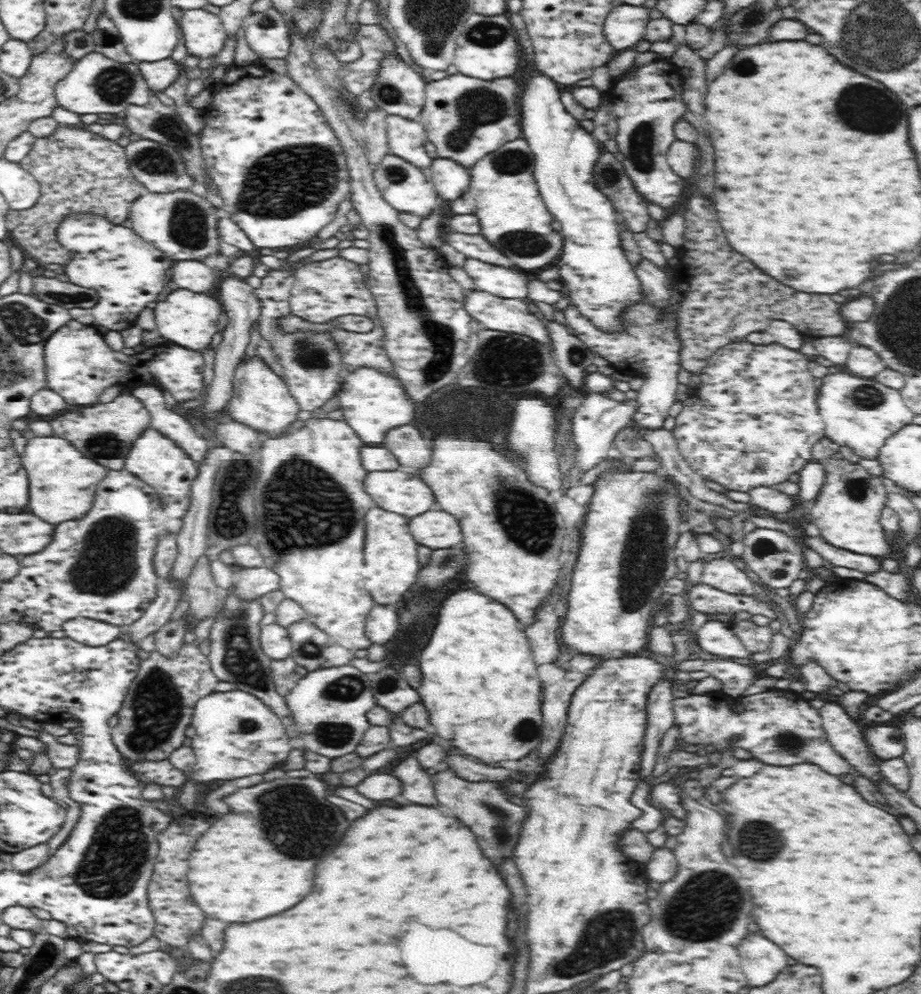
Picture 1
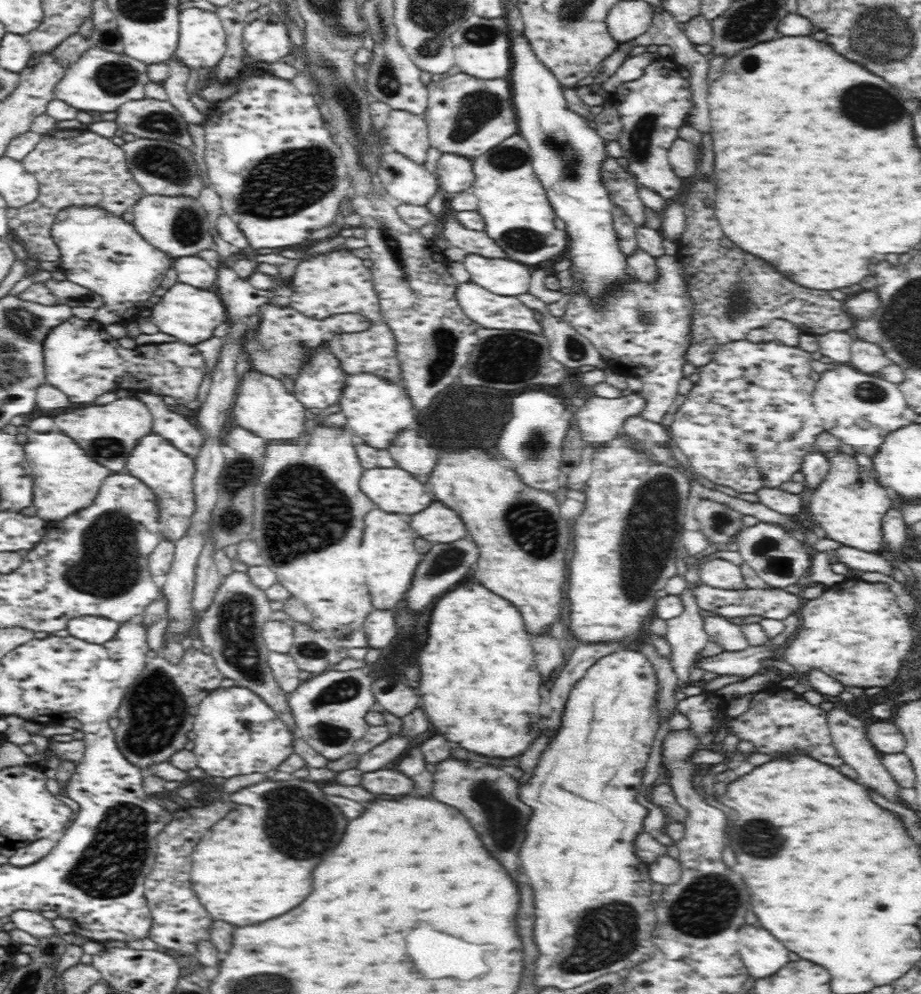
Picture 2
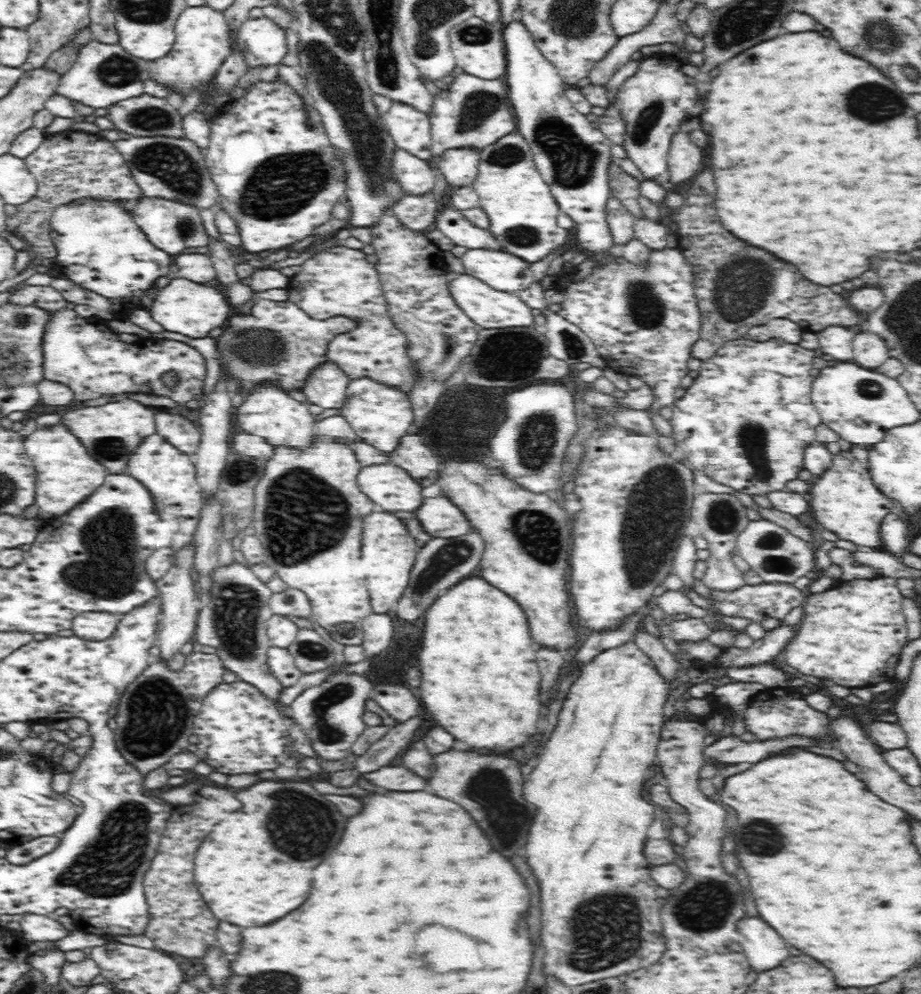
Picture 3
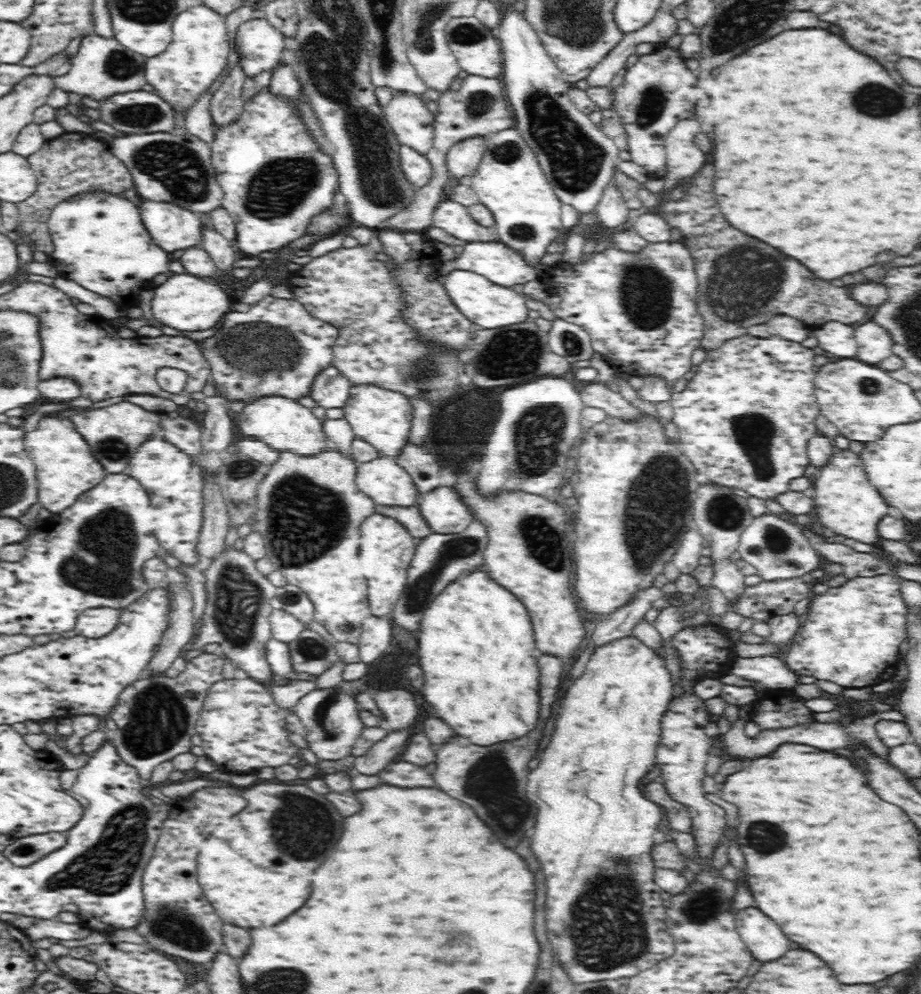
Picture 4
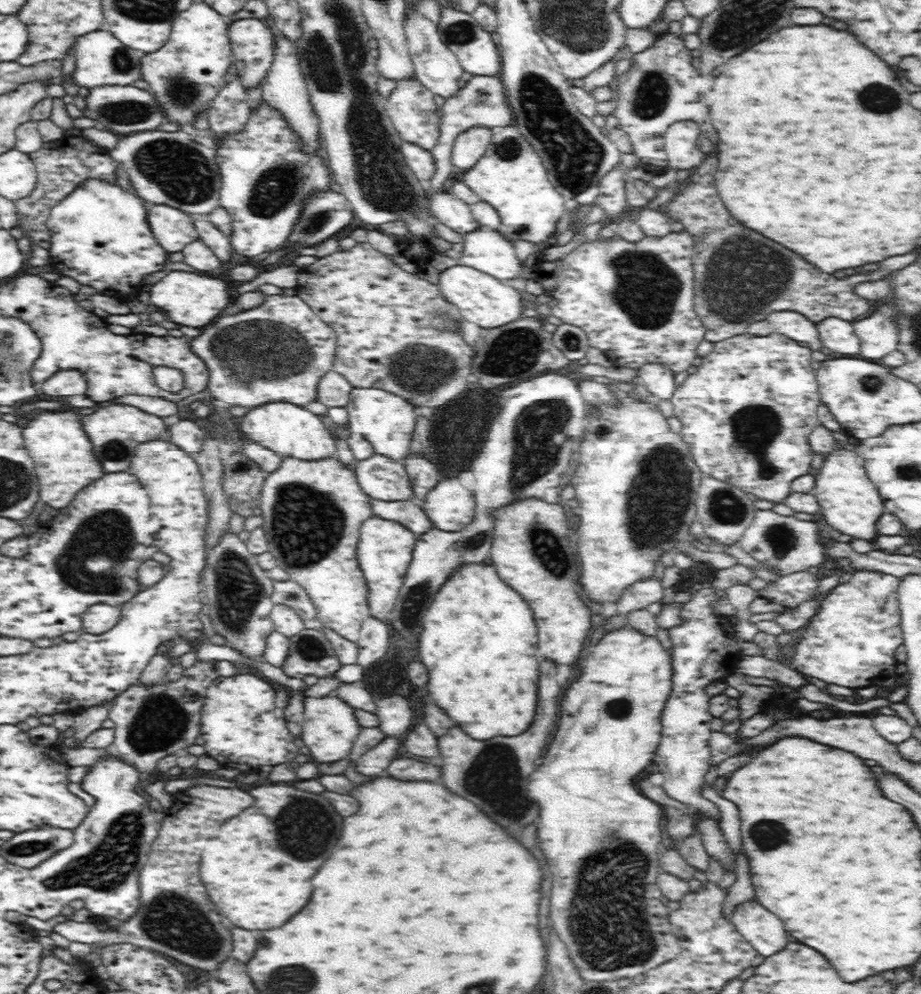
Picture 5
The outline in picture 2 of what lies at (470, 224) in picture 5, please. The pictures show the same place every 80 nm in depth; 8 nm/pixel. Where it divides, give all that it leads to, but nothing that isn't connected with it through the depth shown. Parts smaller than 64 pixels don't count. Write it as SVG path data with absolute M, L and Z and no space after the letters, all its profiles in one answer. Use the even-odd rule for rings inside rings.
M454 215L442 222L437 231L440 236L448 240L452 247L462 248L467 254L478 254L490 259L506 256L502 248L490 238L485 230L470 230L460 224Z

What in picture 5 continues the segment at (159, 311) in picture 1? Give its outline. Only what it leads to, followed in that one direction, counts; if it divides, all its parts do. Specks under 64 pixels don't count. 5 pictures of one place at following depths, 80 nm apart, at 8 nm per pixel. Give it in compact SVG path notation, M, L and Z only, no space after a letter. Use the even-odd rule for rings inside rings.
M172 270L160 280L151 286L150 300L154 306L162 308L172 322L190 326L190 328L202 329L228 306L230 296L228 296L227 283L219 276L208 276L203 273L185 272L182 270Z

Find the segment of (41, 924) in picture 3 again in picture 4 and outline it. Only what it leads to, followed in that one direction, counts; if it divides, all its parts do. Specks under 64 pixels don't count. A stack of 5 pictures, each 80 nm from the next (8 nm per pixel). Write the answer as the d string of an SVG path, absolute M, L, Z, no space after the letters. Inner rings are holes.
M58 918L38 919L37 924L24 930L30 940L42 938L57 938L58 940L82 940L88 938L93 932L78 923L66 923Z

